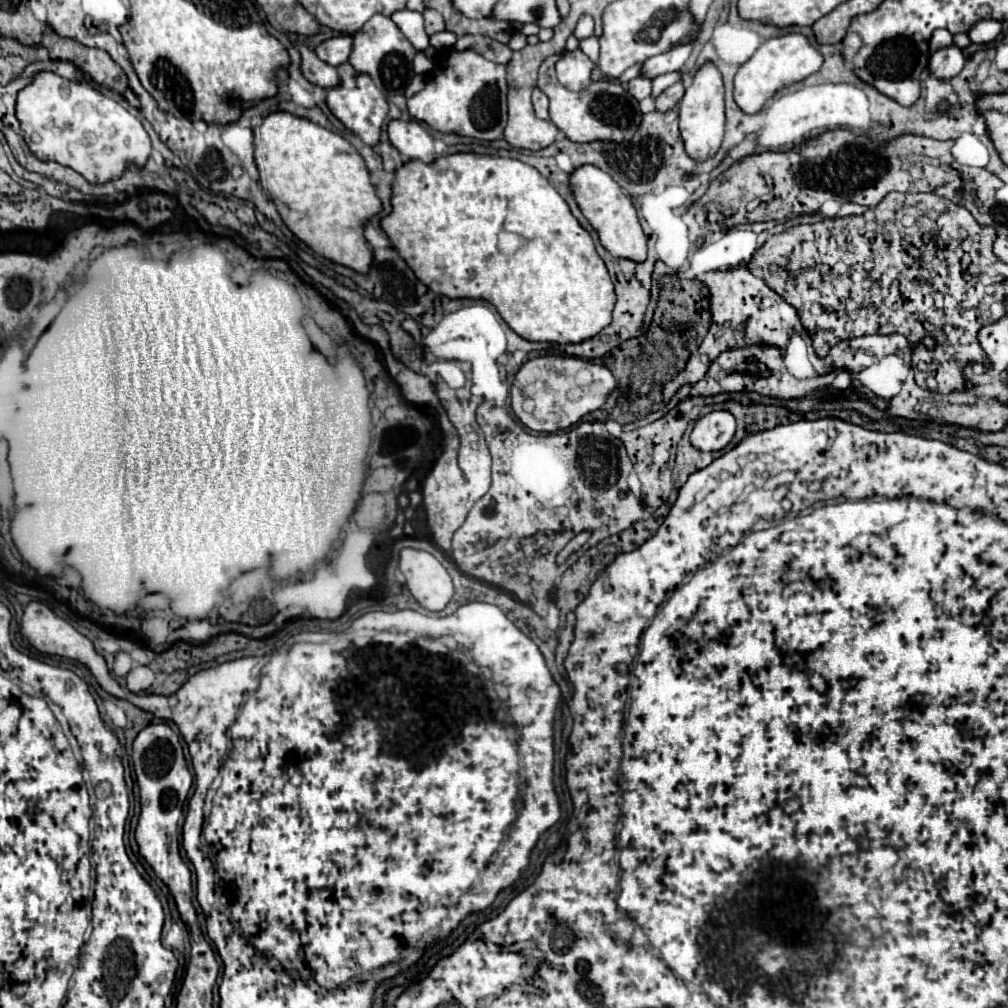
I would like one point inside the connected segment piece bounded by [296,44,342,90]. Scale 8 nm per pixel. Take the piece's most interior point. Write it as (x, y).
(318, 72)

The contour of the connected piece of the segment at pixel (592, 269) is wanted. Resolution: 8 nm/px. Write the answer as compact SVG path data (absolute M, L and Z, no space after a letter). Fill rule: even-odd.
M478 154L440 156L432 164L410 160L396 170L392 214L382 220L382 230L418 280L432 292L490 302L504 322L530 342L576 344L594 338L612 322L616 292L592 236L572 216L556 188L530 164ZM504 230L518 230L526 238L526 244L514 256L498 252L496 236Z

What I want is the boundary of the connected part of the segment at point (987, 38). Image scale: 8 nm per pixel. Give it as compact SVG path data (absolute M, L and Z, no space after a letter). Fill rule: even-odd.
M986 20L986 22L978 22L978 26L974 26L974 30L968 32L970 40L974 44L990 44L998 38L998 34L1002 32L1002 24L994 22L994 20Z

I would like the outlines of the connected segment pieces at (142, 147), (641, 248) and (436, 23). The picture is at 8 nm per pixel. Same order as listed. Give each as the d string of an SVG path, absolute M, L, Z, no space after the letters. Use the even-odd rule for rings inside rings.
M52 72L38 74L36 80L18 94L16 116L22 122L30 150L34 150L34 154L38 154L38 158L56 160L64 166L70 166L70 168L78 170L88 182L114 180L114 178L122 176L126 164L132 164L132 162L138 166L144 166L152 152L150 136L142 128L142 122L136 116L132 116L126 108L122 108L116 100L96 92L86 82L66 80Z
M582 166L582 168L576 168L574 174L570 176L570 186L572 186L574 198L582 214L598 230L602 246L614 258L628 258L632 262L644 262L646 260L646 236L642 232L636 208L632 204L632 198L628 198L628 194L622 192L622 188L612 180L612 176L598 170L596 166Z
M426 8L426 10L424 10L424 22L426 22L426 32L428 32L430 36L444 30L444 18L442 18L442 14L436 12L436 10Z

